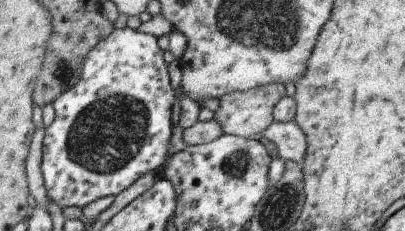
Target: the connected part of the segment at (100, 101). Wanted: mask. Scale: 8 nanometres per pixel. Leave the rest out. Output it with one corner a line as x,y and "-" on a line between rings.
128,27
113,28
108,36
99,40
90,49
90,52
86,53
83,63
80,66
80,76
75,82
75,85
66,89
58,98
53,100
54,119
50,126
45,129
45,135
43,136
44,148
42,148
40,170
47,198
55,202
56,206
59,206
61,210
66,207
78,207
82,209
92,201
109,196
114,197
119,192
122,192
124,188
128,188
134,180
138,180
145,172
149,170
162,170
164,168
165,163
169,159
166,148
168,148
170,130
173,127
170,123
170,108
172,108
176,90
170,87
168,72
166,71
167,63
162,57
163,51
156,45
156,39
156,37
146,33
140,33
136,29
130,29

